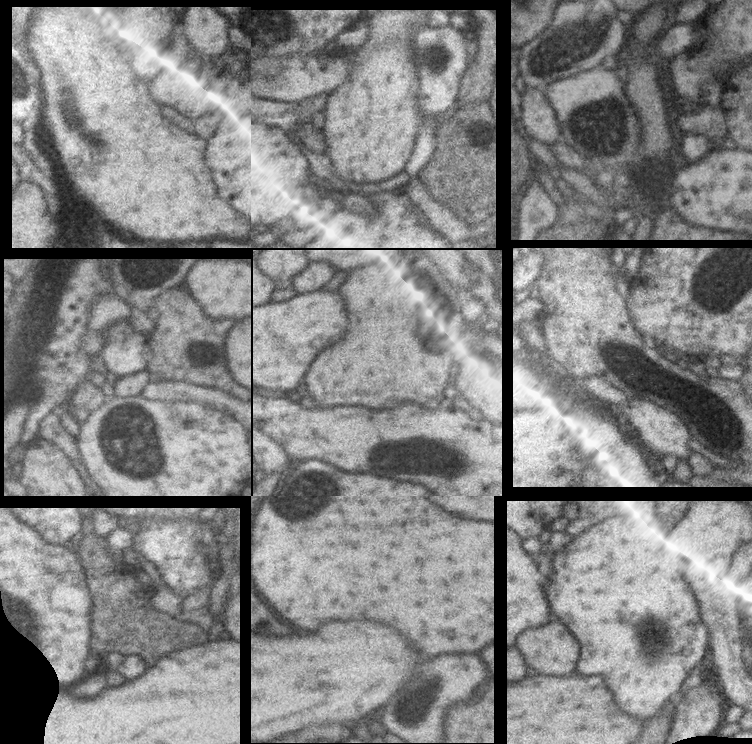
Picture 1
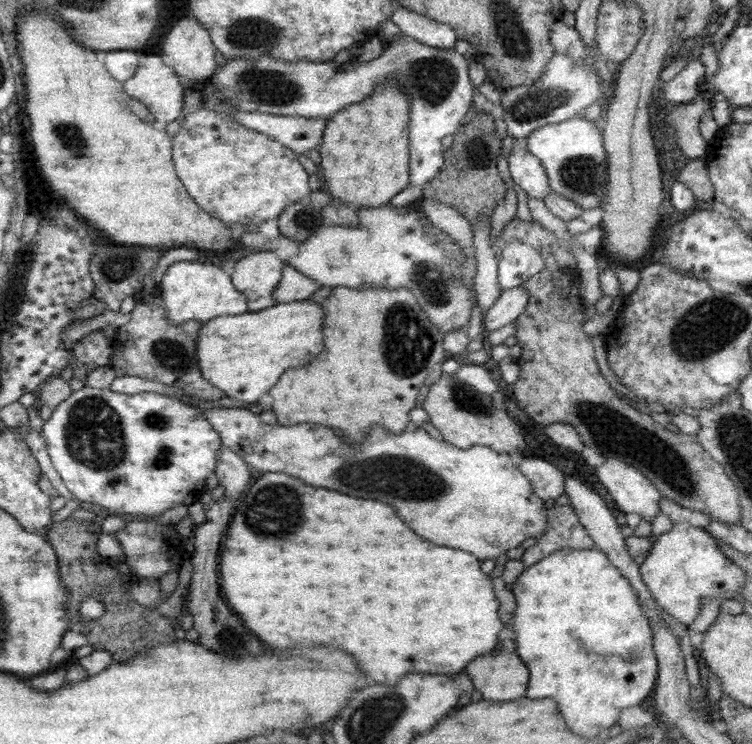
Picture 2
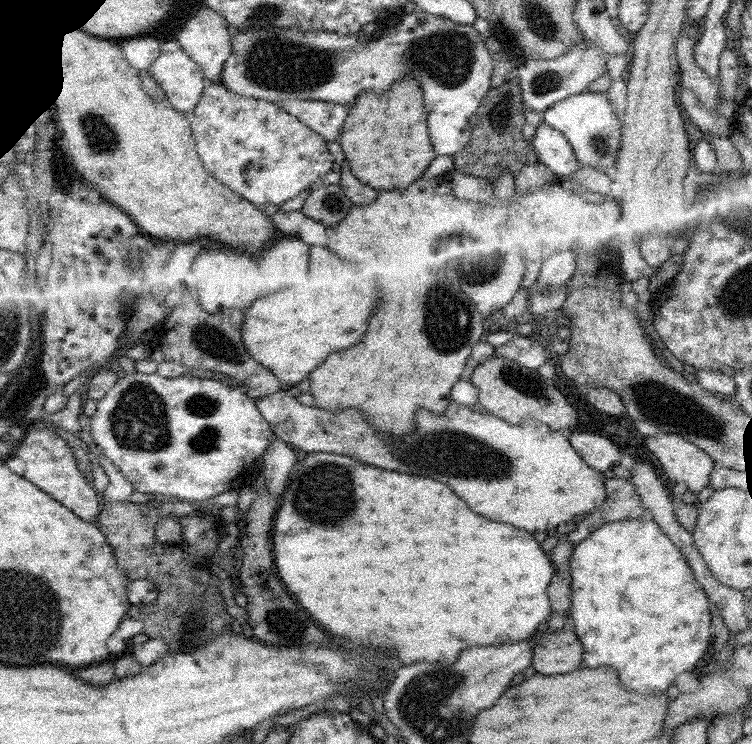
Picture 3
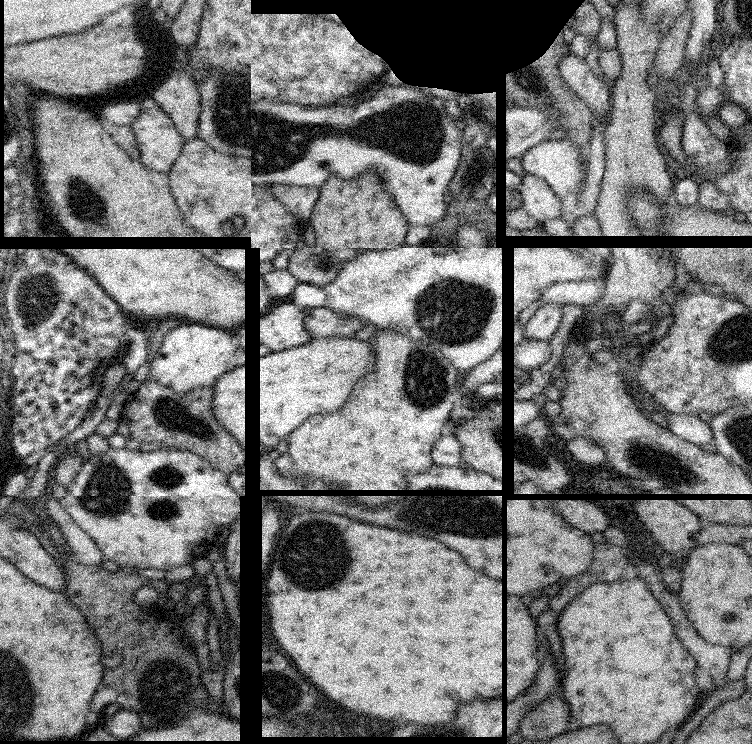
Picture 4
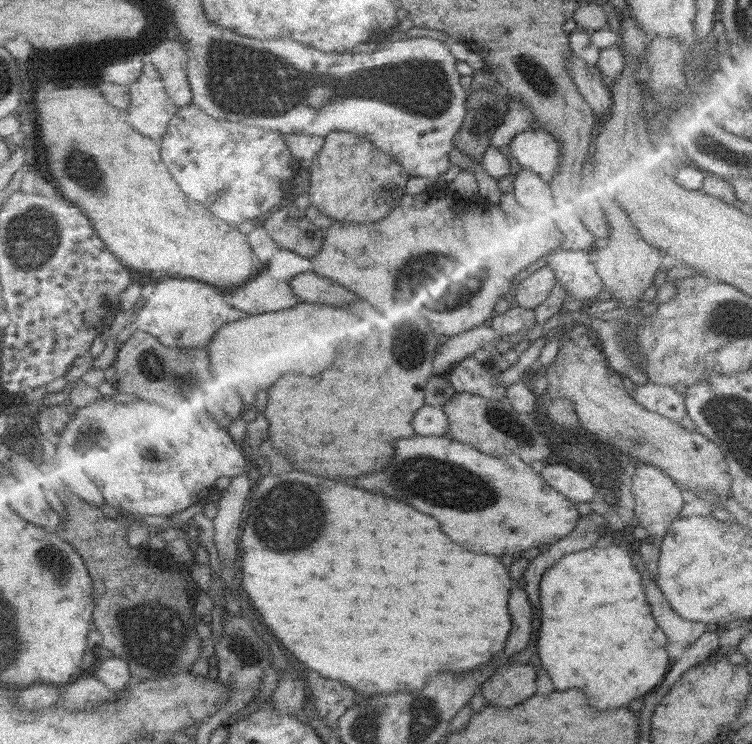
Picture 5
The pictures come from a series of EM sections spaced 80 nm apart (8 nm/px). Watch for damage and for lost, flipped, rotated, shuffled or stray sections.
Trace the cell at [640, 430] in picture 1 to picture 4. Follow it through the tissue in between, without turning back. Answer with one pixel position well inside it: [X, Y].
[673, 527]

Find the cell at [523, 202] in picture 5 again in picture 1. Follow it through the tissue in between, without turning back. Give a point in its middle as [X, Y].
[539, 120]

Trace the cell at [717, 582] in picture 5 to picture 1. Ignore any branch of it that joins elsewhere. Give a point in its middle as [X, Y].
[714, 527]

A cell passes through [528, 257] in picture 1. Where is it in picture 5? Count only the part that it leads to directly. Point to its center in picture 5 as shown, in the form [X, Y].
[531, 292]

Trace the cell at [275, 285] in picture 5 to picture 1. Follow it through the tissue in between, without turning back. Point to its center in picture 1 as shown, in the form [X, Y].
[286, 257]

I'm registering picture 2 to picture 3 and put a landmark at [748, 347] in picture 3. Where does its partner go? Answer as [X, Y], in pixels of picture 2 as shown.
[706, 382]

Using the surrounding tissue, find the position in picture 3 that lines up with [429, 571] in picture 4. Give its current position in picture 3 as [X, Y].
[442, 516]

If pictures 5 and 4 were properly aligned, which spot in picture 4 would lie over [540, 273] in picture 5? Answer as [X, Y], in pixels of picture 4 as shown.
[553, 304]

